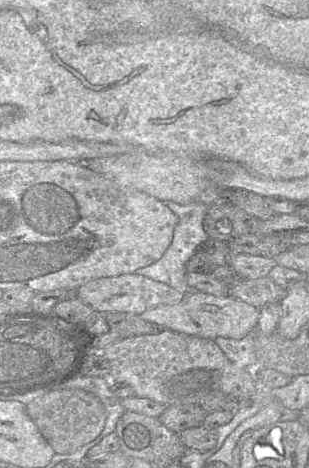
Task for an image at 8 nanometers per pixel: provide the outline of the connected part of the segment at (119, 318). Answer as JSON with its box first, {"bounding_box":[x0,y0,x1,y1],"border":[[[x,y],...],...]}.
{"bounding_box":[104,312,169,338],"border":[[[105,312],[104,315],[109,326],[109,331],[118,334],[121,338],[154,334],[163,330],[169,330],[145,321],[137,314],[126,312]]]}

